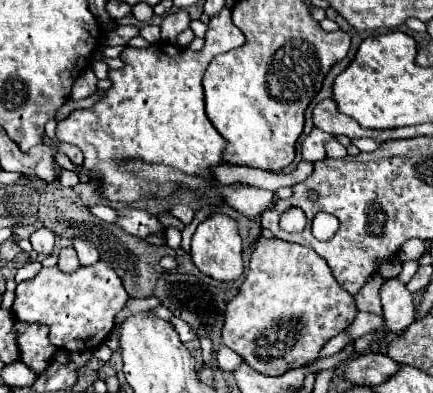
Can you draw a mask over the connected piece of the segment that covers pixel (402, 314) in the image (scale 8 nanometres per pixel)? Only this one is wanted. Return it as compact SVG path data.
M388 278L380 286L380 300L384 308L386 330L402 330L408 322L414 322L414 302L406 284L398 278Z

